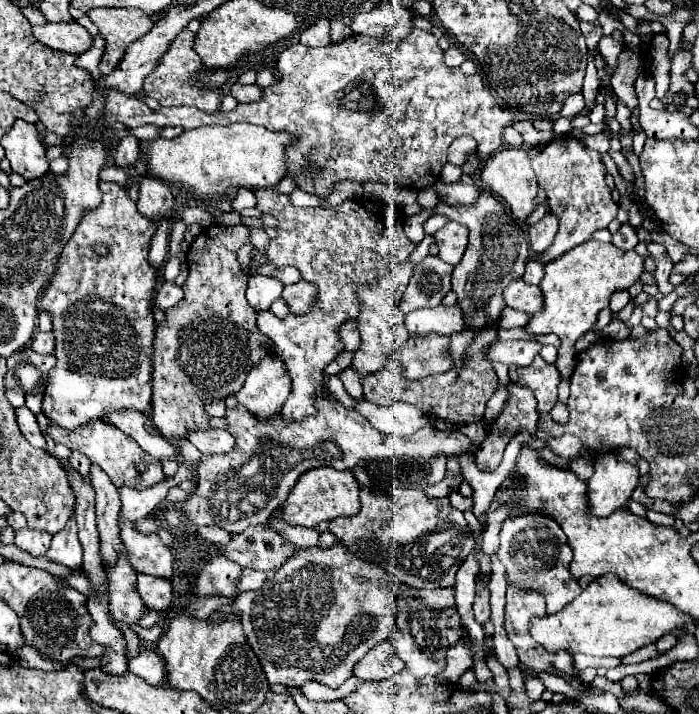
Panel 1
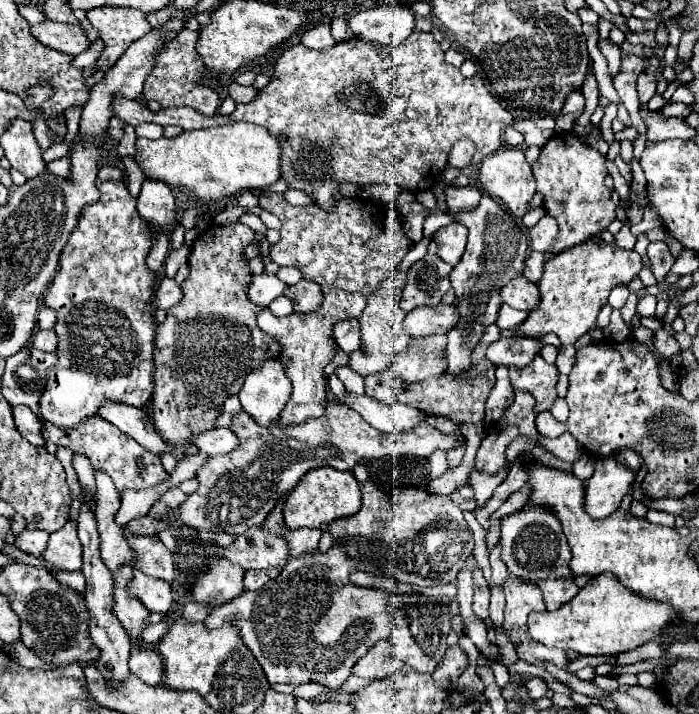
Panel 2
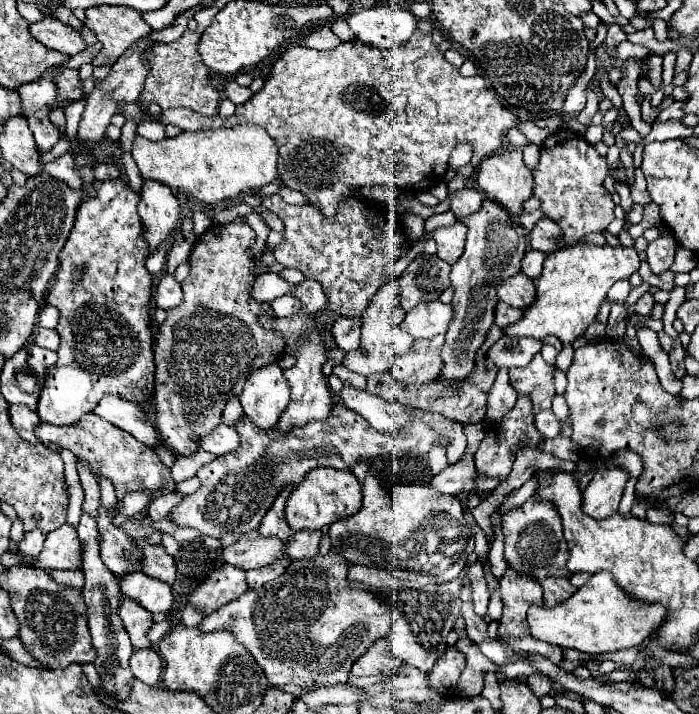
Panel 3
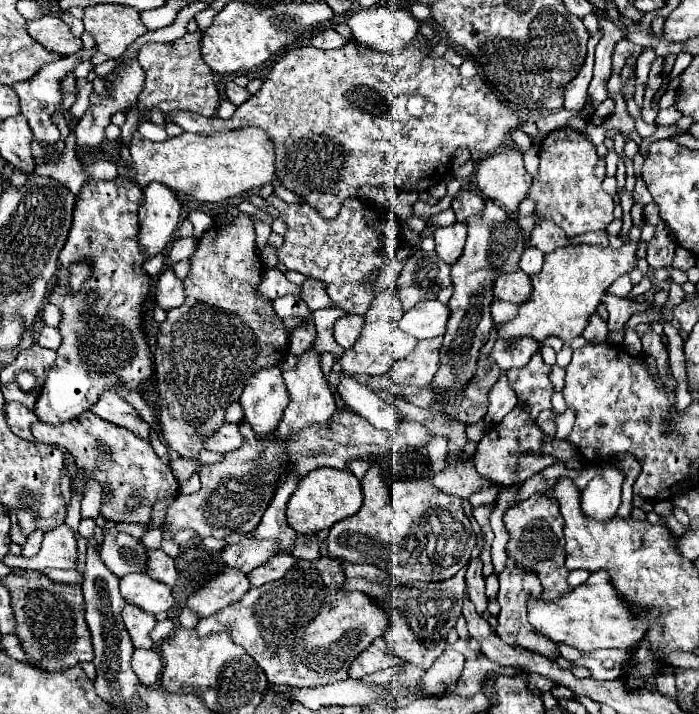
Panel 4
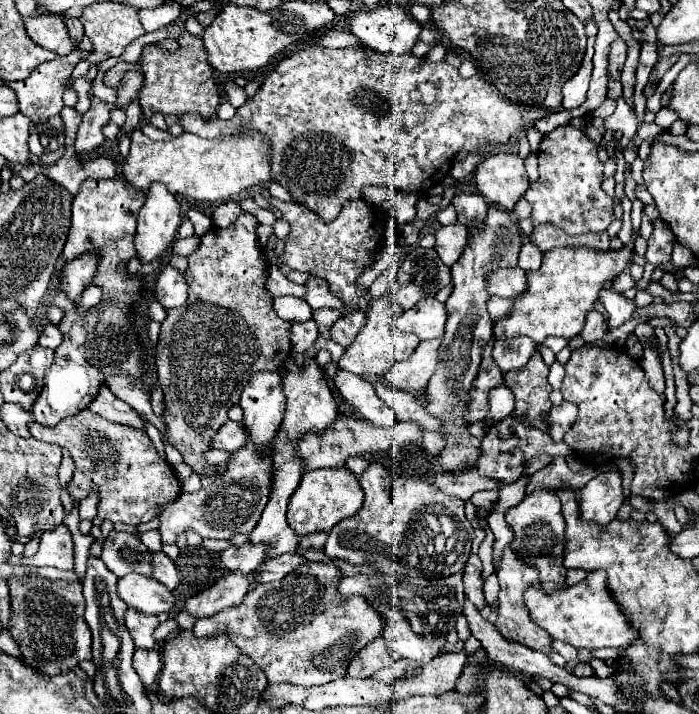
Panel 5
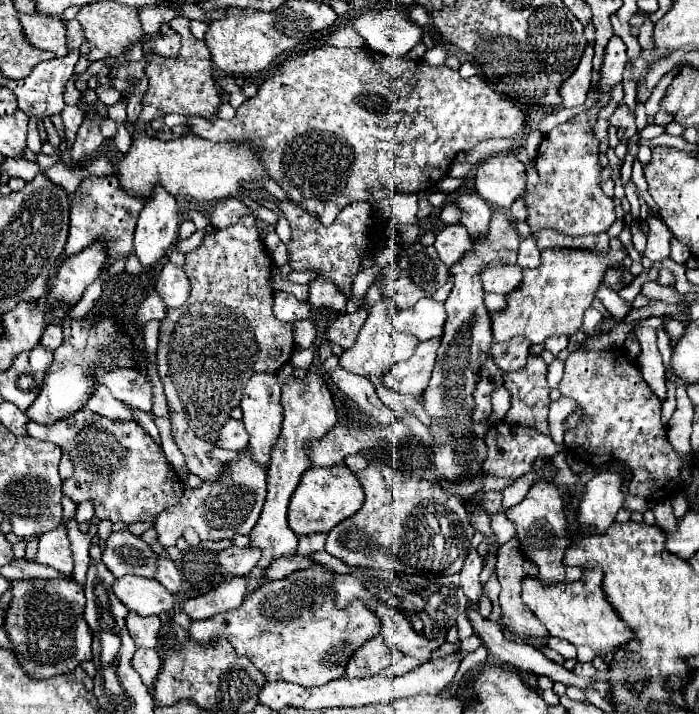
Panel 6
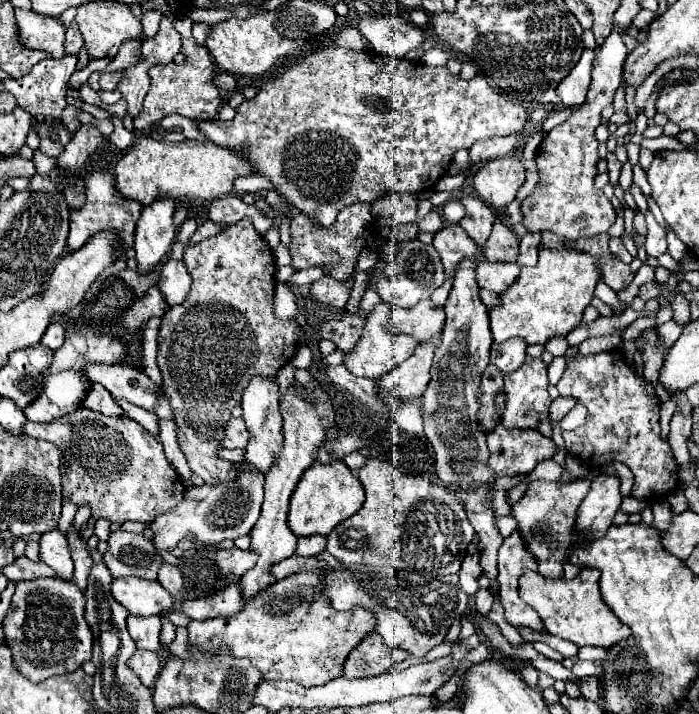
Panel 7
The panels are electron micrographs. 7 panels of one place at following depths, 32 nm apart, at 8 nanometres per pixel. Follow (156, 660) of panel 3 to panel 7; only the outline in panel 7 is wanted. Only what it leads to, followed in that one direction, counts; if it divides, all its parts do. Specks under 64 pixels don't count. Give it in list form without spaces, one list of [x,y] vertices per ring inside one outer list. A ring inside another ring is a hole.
[[[136,650],[136,654],[128,660],[128,666],[140,676],[142,684],[146,688],[152,688],[156,678],[158,678],[158,670],[160,670],[160,658],[156,652],[144,652],[144,650]]]

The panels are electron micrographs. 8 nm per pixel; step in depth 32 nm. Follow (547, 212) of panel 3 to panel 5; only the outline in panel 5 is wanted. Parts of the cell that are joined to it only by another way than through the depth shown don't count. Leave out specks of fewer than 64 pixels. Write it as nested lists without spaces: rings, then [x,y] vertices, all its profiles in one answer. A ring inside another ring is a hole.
[[[572,124],[560,126],[544,136],[538,150],[538,180],[526,192],[526,200],[534,206],[534,227],[550,223],[570,236],[586,232],[604,232],[614,220],[614,200],[600,188],[604,178],[604,164],[596,154],[598,144],[586,136],[582,128]]]

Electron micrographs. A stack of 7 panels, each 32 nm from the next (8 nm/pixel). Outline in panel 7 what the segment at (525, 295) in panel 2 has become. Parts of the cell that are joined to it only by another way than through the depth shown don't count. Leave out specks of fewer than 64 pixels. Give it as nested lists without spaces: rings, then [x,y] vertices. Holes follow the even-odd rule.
[[[480,260],[478,262],[478,284],[480,288],[486,288],[490,292],[506,292],[506,288],[510,288],[510,284],[514,284],[516,276],[520,274],[520,266],[514,262],[496,262],[496,264],[490,264],[490,262],[484,262]]]

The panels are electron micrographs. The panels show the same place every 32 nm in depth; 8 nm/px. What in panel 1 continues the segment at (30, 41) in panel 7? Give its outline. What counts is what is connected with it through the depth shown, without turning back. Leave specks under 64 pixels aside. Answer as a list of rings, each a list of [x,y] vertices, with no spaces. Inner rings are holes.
[[[48,22],[44,26],[34,26],[34,38],[48,48],[72,52],[72,54],[84,54],[92,48],[92,36],[90,32],[76,24],[76,22]]]

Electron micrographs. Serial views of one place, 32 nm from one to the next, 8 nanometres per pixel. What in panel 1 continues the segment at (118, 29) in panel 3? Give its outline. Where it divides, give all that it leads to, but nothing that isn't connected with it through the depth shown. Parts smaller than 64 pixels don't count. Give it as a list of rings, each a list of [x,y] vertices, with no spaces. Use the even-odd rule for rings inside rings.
[[[96,8],[88,16],[106,40],[106,52],[100,60],[102,74],[114,72],[126,48],[154,26],[150,16],[136,8]]]

